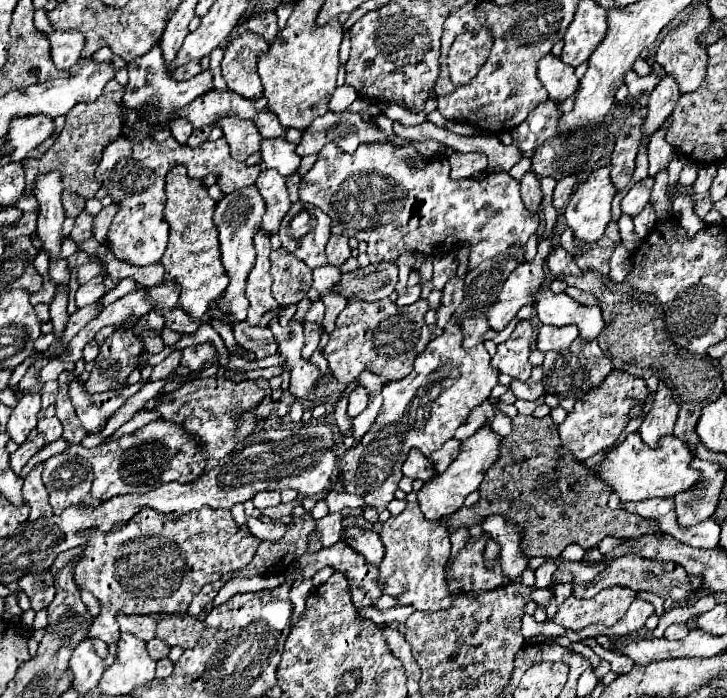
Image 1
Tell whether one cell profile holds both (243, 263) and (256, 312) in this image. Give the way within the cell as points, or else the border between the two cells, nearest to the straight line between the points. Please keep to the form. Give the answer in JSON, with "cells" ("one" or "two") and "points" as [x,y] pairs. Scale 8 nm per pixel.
{"cells":"two","points":[[246,322],[250,307],[246,296],[246,282],[249,273],[251,273],[255,266],[257,258],[254,238]]}

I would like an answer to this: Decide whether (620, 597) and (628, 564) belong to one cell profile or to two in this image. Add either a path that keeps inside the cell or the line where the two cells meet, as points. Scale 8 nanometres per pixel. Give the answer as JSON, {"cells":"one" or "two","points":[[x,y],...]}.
{"cells":"two","points":[[572,594],[577,599],[592,599],[597,593],[616,586],[626,587],[636,592]]}

